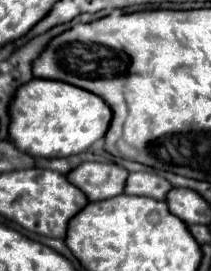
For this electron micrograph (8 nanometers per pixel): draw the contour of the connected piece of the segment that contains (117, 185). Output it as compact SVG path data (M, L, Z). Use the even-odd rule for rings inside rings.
M83 162L67 176L77 188L81 186L81 192L89 196L89 202L99 202L119 196L125 190L125 178L129 172L117 164Z

